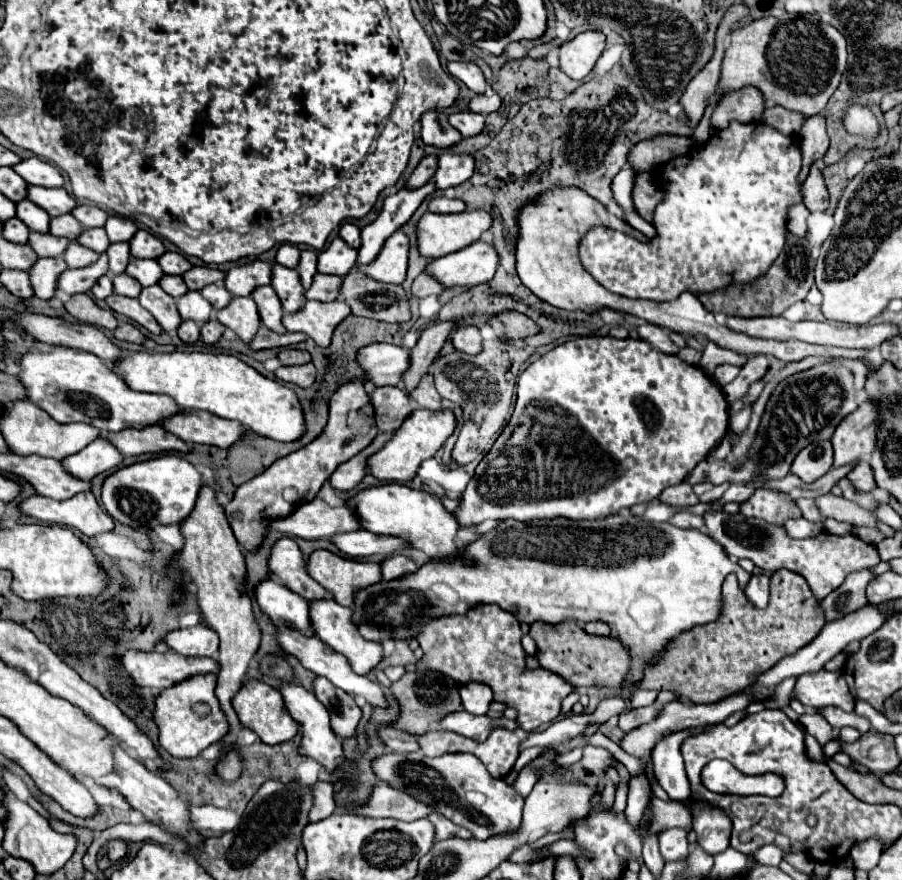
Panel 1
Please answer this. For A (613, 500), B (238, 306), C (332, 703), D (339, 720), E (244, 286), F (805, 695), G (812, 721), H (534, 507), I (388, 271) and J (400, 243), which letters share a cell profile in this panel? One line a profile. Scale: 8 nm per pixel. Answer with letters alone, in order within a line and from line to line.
A H
B
C D
E
F
G
I J

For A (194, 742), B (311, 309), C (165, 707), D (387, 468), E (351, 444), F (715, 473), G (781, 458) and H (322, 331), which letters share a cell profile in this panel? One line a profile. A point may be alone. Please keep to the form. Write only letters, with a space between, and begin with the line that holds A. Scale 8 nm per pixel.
A C
B H
D
E
F G

